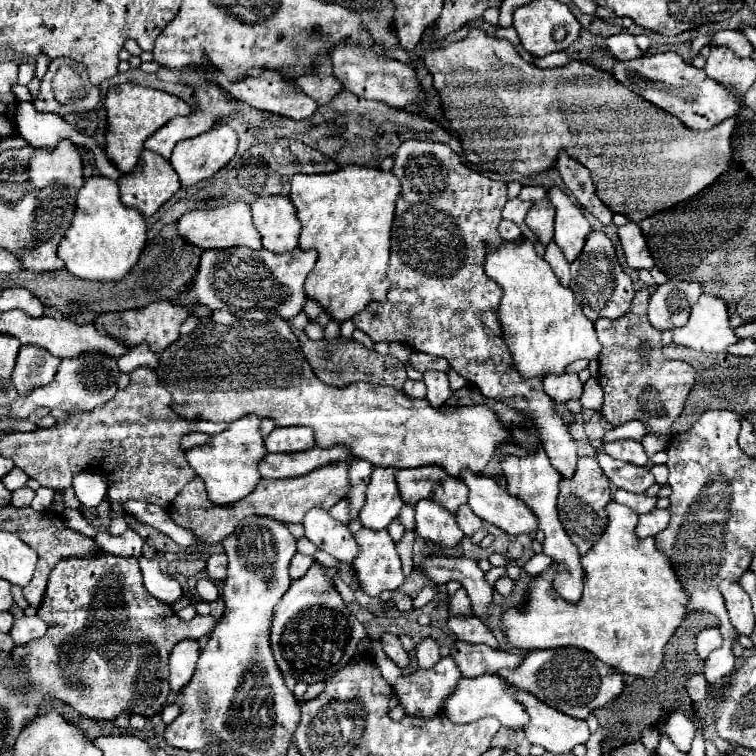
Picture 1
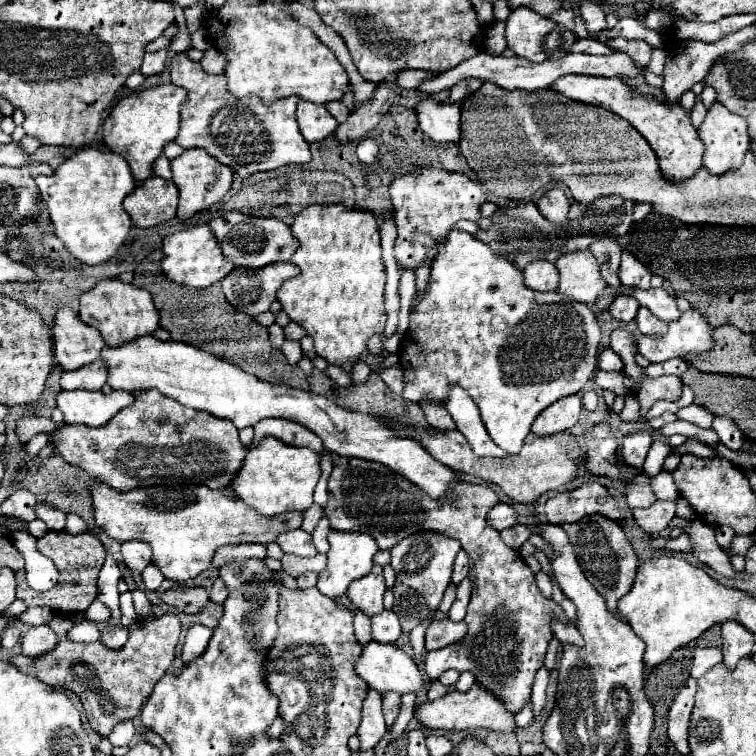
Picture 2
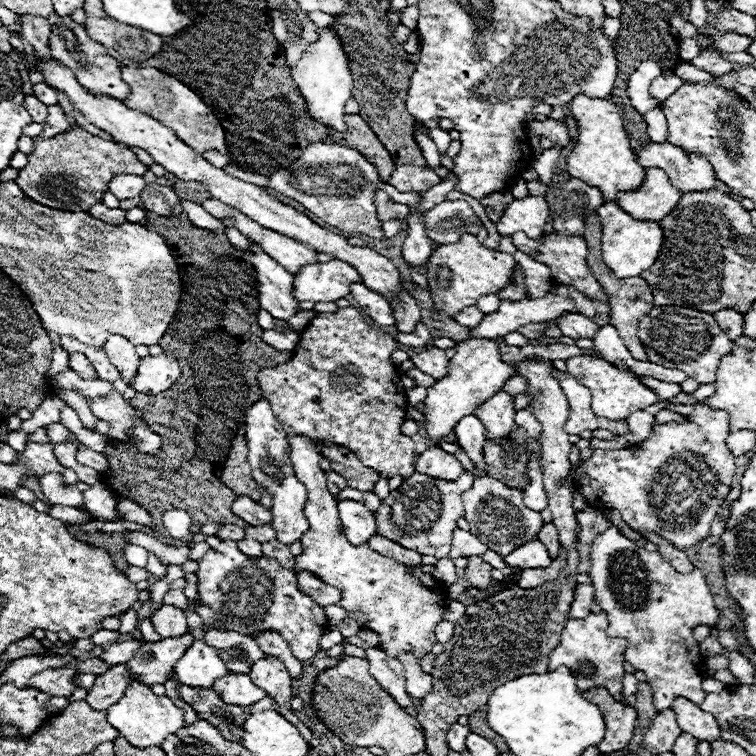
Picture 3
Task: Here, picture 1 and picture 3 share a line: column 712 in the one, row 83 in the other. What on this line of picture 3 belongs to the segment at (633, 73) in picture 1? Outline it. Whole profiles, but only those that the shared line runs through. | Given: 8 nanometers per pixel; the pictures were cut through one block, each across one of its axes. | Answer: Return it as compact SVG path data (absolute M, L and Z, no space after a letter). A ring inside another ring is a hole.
M64 16L64 18L58 18L58 22L52 26L52 32L50 32L50 50L52 50L52 56L56 60L60 60L62 64L66 64L76 80L88 90L88 92L94 92L94 94L104 94L104 96L110 96L110 98L116 98L116 100L122 100L128 96L130 92L130 86L126 82L122 82L122 74L120 74L120 62L114 60L112 56L108 56L106 48L102 44L98 44L96 40L92 40L88 34L86 34L86 28L76 24L70 16Z

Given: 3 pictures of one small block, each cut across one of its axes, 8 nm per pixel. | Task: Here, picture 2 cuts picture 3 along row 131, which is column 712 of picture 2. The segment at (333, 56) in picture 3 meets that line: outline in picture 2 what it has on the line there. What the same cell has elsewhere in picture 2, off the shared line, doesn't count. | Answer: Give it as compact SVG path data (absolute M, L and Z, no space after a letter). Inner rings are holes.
M694 308L684 312L678 320L672 320L664 336L638 338L638 352L650 362L664 362L676 356L686 356L690 352L704 352L712 346L712 326Z

